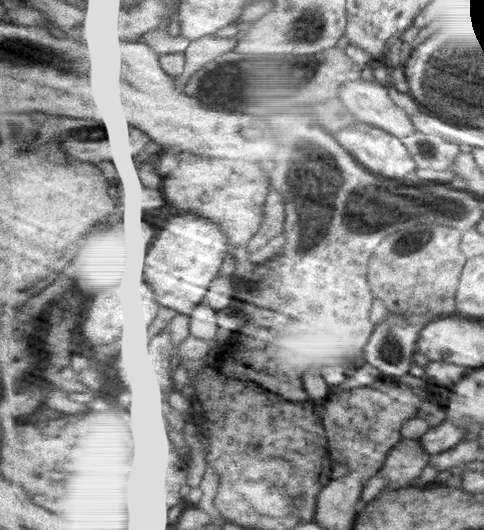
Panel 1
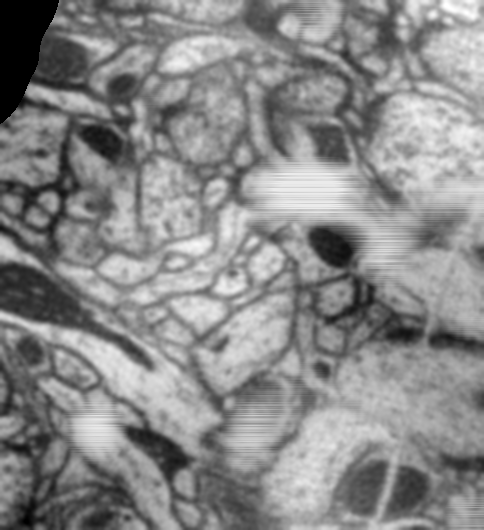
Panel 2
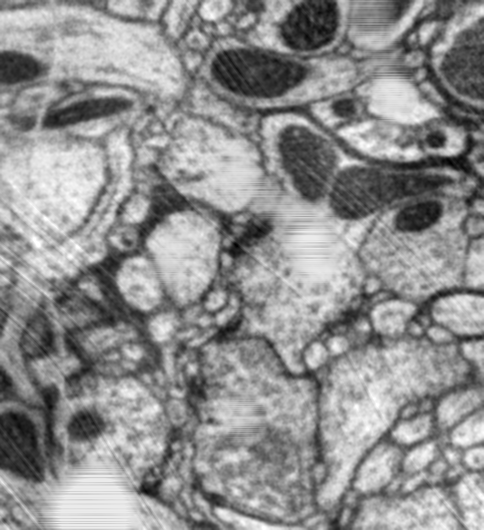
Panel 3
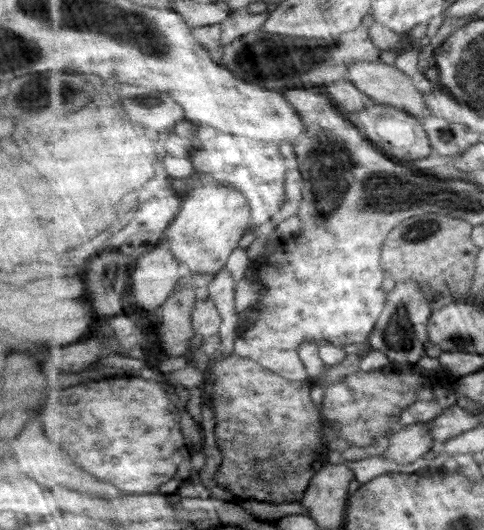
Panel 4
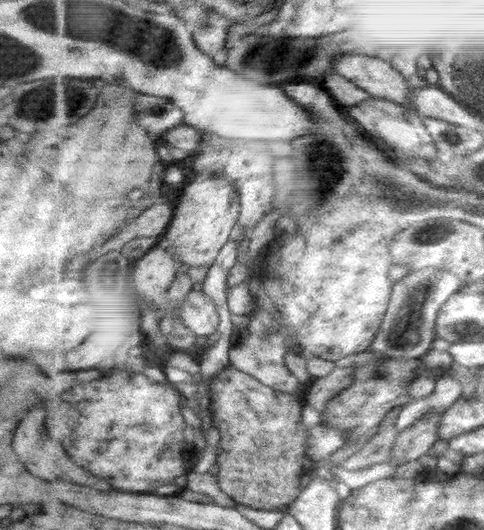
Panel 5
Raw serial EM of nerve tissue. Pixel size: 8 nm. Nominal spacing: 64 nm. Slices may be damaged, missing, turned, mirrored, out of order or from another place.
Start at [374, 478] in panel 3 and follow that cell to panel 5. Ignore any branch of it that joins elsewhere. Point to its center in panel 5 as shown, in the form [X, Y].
[411, 444]

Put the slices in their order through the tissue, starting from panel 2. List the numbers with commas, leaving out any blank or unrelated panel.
2, 5, 4, 1, 3

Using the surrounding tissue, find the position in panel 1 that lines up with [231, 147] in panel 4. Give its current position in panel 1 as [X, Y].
[207, 173]

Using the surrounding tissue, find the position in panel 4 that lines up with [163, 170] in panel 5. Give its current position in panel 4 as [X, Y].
[168, 161]

